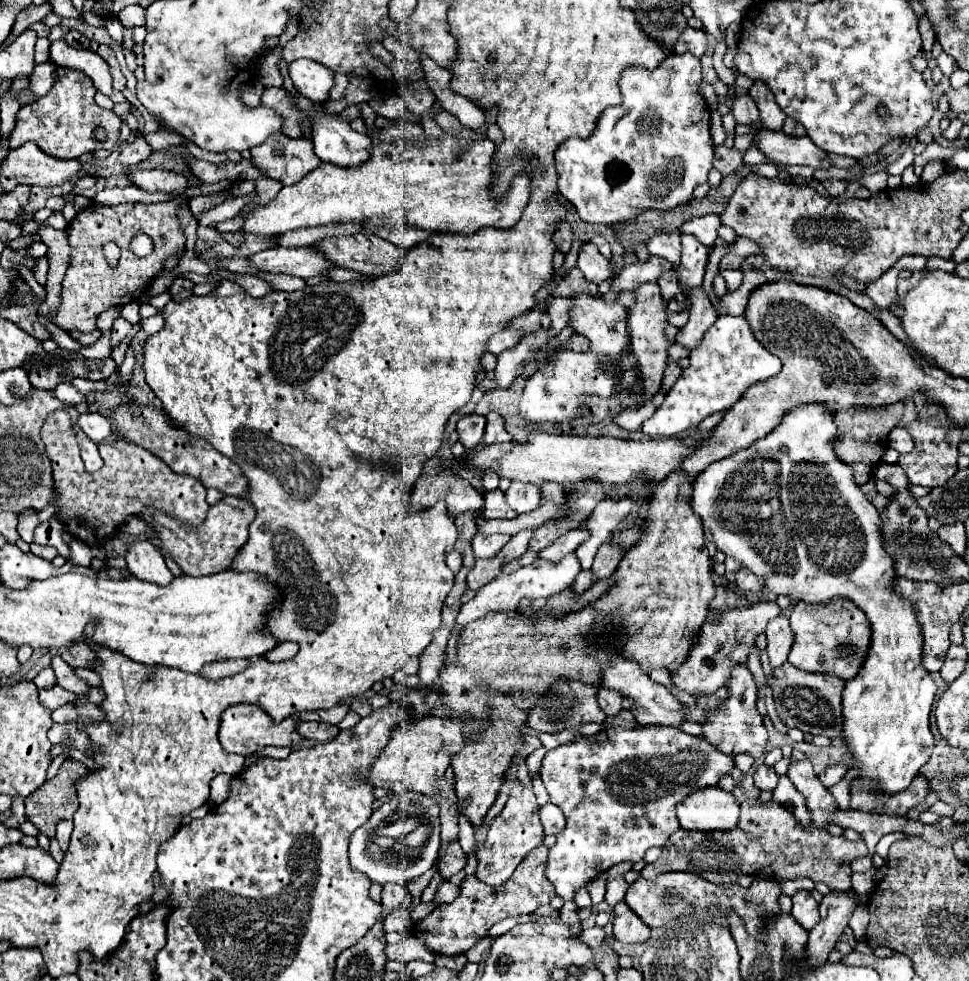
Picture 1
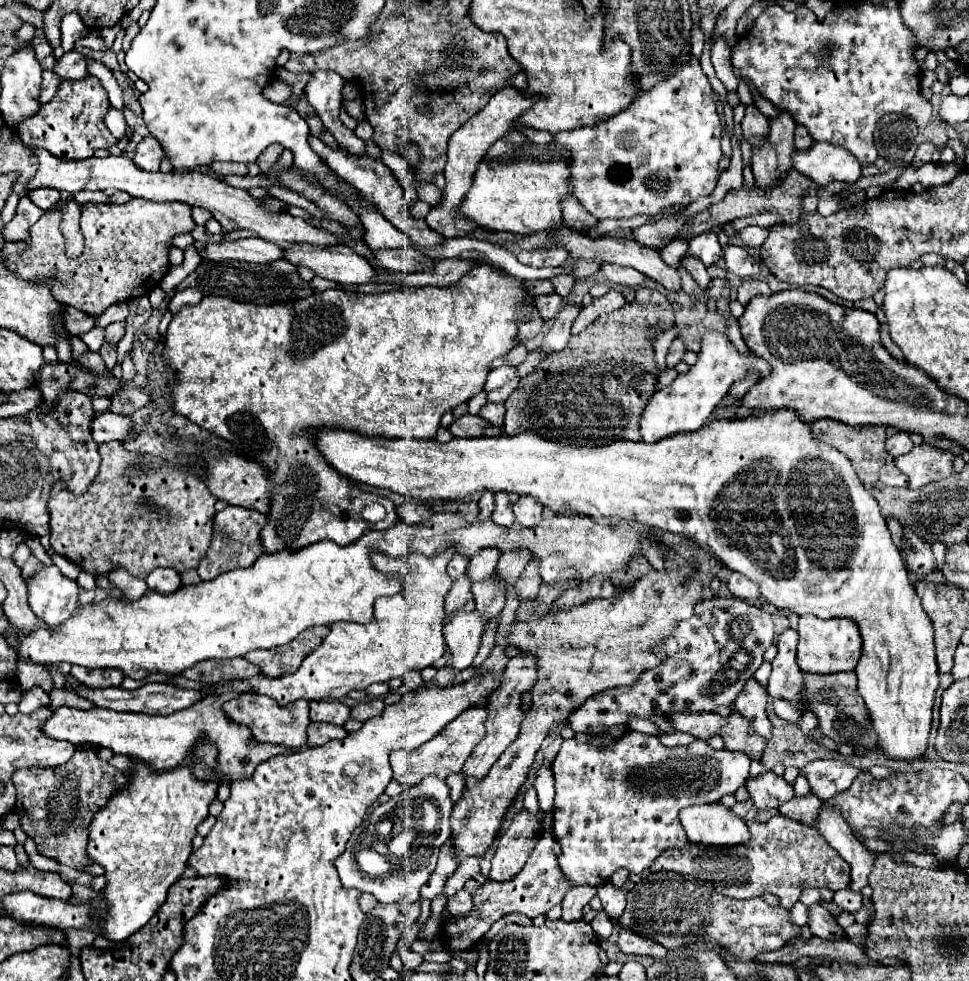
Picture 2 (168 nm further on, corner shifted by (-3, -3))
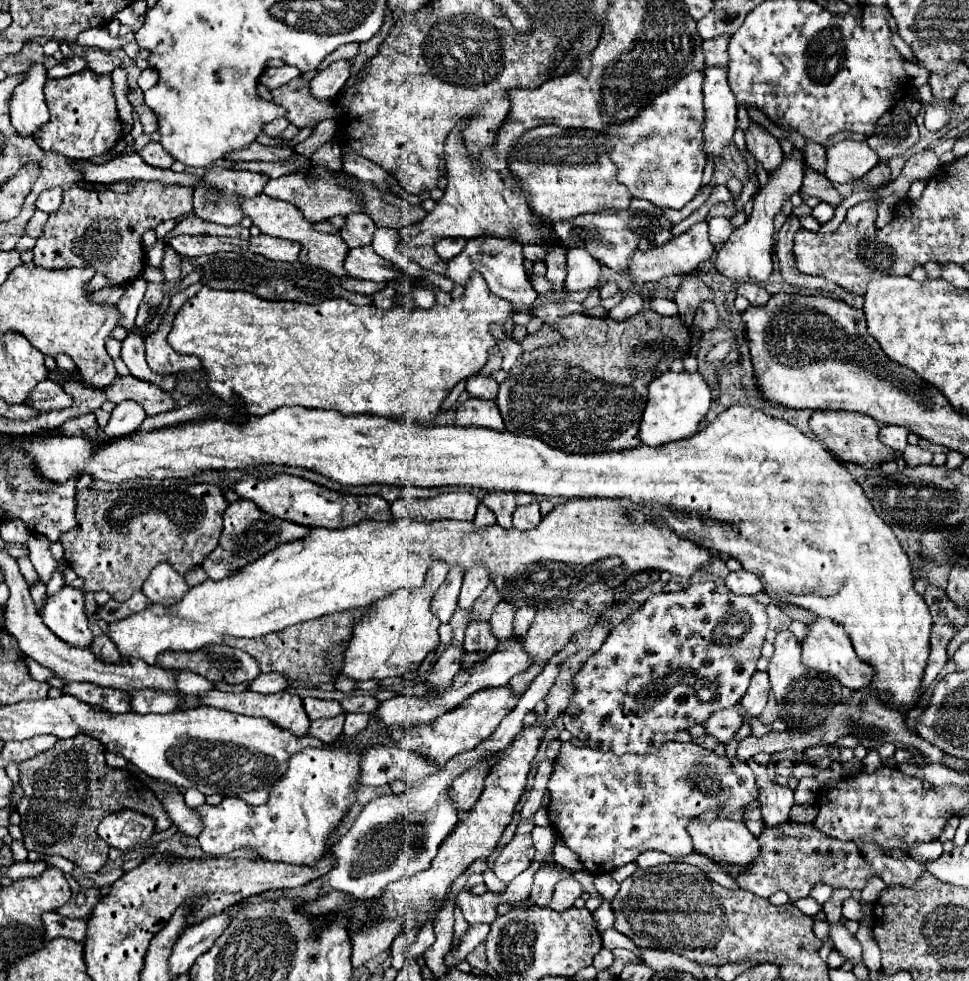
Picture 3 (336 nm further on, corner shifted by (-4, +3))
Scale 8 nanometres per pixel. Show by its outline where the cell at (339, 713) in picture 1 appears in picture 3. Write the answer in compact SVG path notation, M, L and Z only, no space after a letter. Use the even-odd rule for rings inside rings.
M304 698L302 700L304 710L310 720L320 720L320 718L334 718L342 714L342 708L336 700L318 700L318 698Z

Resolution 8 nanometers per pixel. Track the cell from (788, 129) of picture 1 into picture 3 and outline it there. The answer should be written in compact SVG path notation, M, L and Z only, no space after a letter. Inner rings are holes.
M808 142L806 152L804 152L804 162L810 168L816 168L816 172L824 172L824 156L826 156L826 152L824 152L822 144Z

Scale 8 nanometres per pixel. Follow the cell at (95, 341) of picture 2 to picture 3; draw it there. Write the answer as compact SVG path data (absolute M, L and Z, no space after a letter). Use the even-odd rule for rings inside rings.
M136 278L136 280L132 280L128 284L124 296L120 298L118 310L120 310L120 318L122 318L120 324L124 328L134 328L136 326L134 318L136 318L136 312L138 312L140 302L144 298L144 292L146 292L146 280L144 278Z

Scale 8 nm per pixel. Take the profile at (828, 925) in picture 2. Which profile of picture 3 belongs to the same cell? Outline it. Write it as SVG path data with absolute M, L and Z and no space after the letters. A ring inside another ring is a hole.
M836 924L830 928L830 936L834 940L834 946L840 950L840 954L850 960L850 962L856 962L856 964L862 964L864 958L862 958L862 946L860 942L856 940L856 936L852 936L844 924Z

